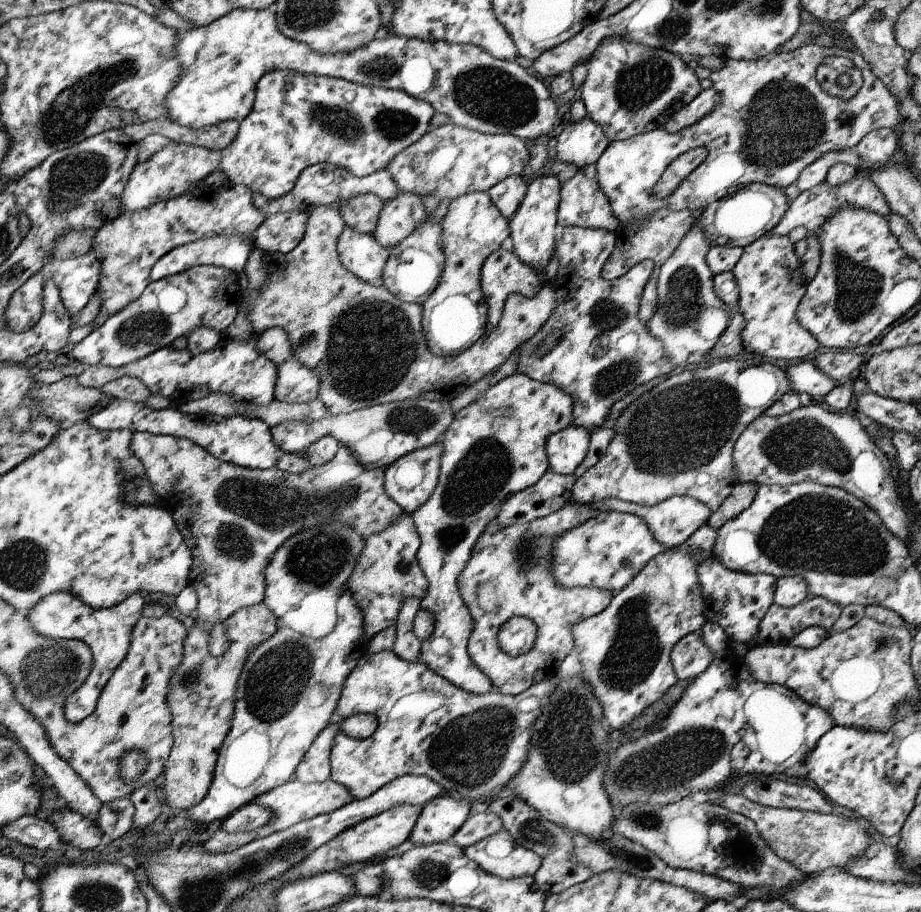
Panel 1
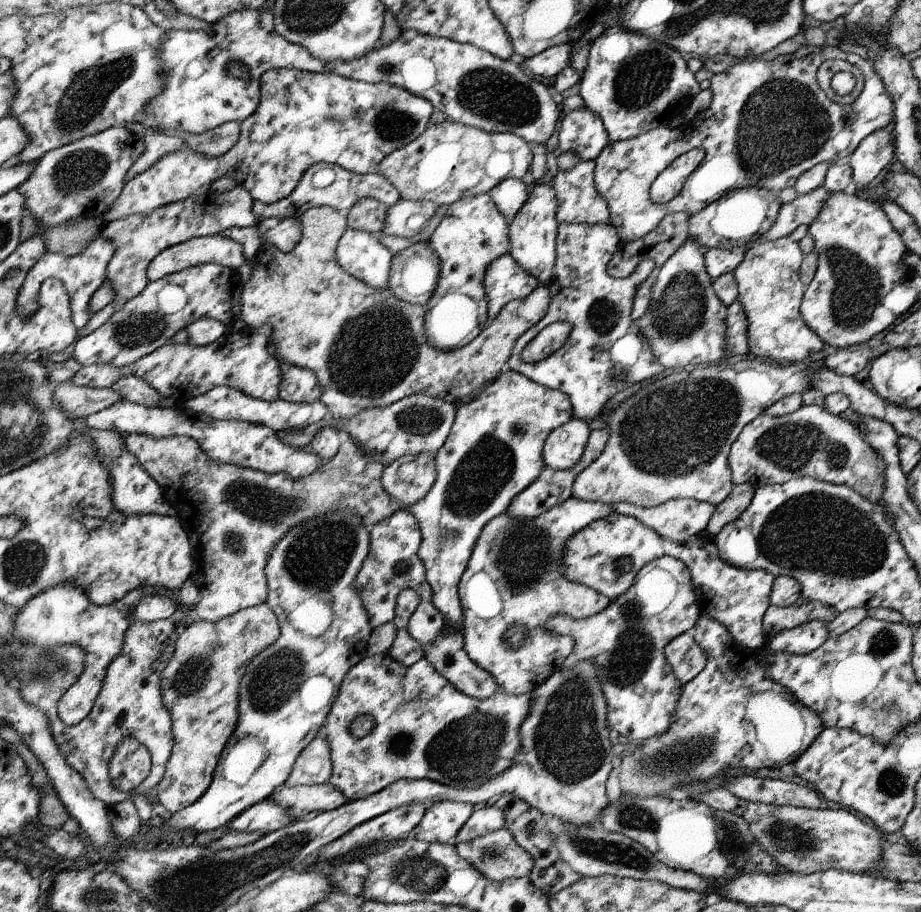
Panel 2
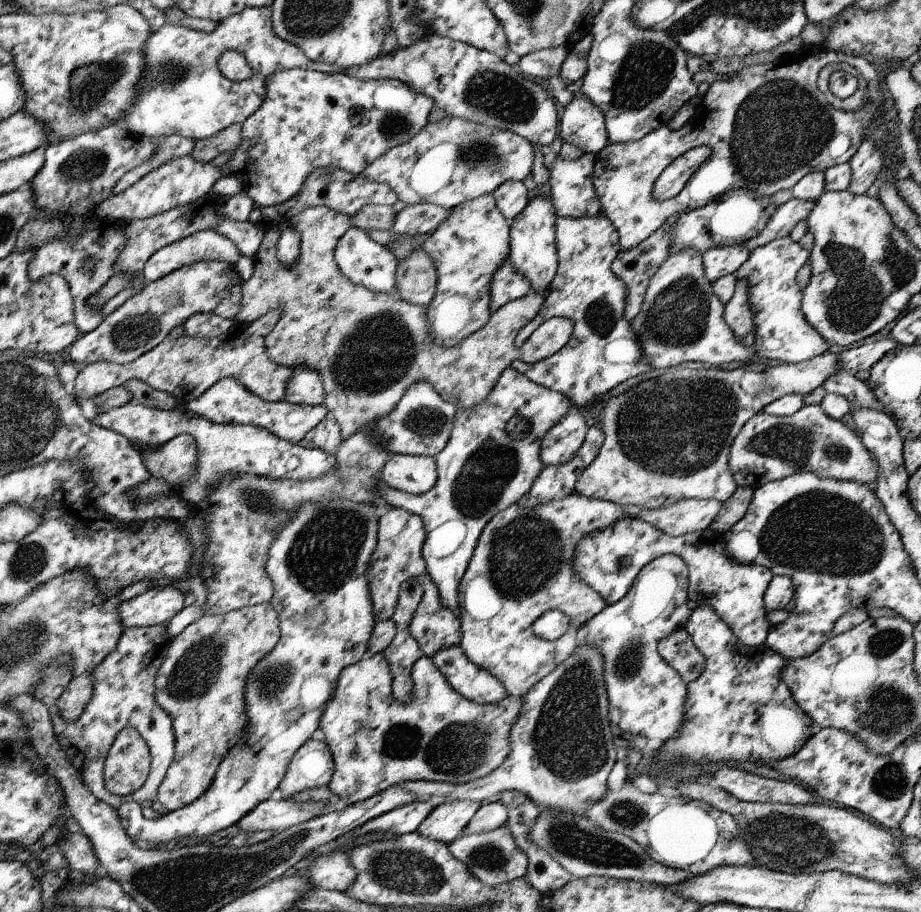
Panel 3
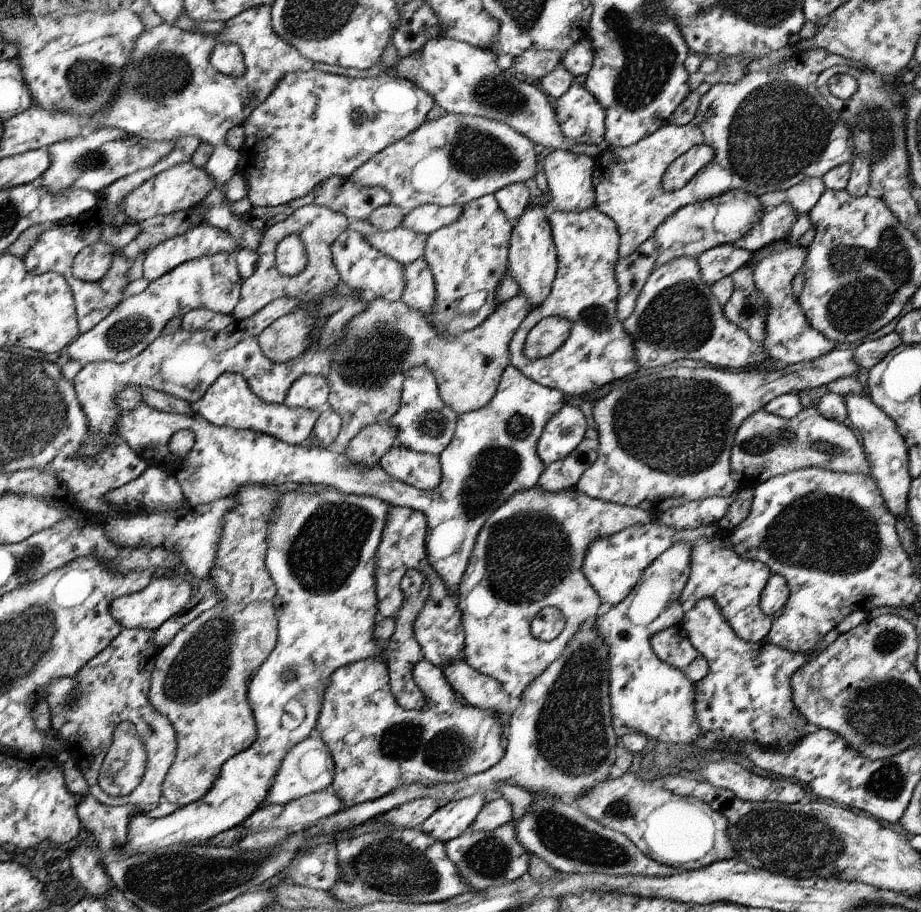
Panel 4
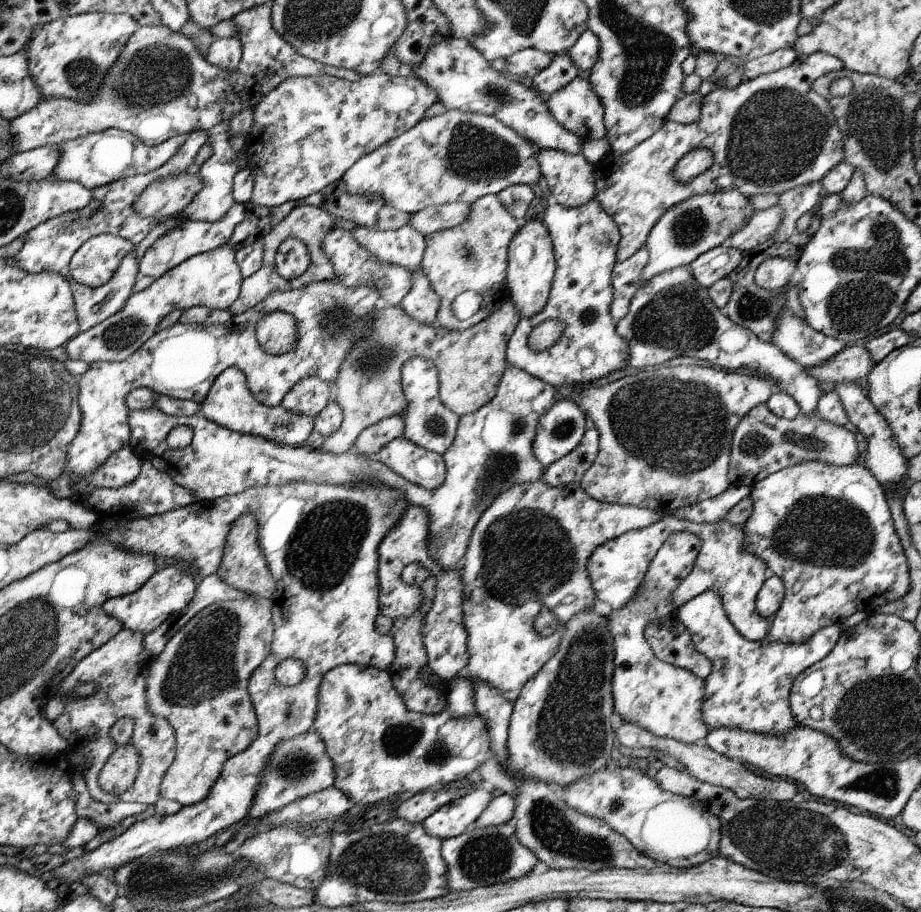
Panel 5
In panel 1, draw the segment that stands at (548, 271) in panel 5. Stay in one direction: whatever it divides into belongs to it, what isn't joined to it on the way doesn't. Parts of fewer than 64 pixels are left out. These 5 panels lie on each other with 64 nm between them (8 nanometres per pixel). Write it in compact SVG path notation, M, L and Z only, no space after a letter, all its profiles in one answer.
M556 173L533 177L527 185L527 191L519 209L509 220L513 251L520 260L540 271L541 274L555 251L558 239L557 210L561 199L561 182Z

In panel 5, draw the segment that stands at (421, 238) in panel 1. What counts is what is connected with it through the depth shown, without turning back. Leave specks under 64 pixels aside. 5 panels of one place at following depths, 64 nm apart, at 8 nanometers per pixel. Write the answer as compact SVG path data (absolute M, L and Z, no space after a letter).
M418 266L411 273L412 286L401 302L402 308L414 320L425 325L435 325L435 318L439 309L439 296L434 292L423 268Z

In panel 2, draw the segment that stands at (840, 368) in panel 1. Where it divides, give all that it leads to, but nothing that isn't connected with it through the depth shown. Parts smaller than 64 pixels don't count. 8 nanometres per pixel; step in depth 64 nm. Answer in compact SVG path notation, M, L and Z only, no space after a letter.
M881 344L878 347L876 346L876 348L868 346L866 350L837 349L833 354L823 358L823 364L824 367L832 370L837 375L853 377L855 374L862 372L862 369L866 368L866 366L870 366L871 362L878 355L886 352L888 348Z

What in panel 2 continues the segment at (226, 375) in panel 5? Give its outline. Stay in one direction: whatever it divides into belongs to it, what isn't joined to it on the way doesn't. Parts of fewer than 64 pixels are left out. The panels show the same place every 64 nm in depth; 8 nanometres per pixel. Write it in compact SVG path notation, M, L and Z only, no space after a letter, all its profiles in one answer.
M227 386L210 389L205 395L190 399L184 407L219 421L241 420L260 423L261 425L269 426L276 434L282 429L301 429L329 417L329 410L320 400L313 403L289 403L277 398L275 401L266 402L252 398L250 395Z

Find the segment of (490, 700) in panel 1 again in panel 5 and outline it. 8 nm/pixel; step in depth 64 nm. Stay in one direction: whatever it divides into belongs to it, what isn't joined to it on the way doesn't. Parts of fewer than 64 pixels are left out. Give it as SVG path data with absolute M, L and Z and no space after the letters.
M340 665L328 682L324 682L324 698L320 698L320 718L315 718L317 730L327 745L327 753L335 763L335 784L350 798L354 808L364 808L382 803L396 796L404 799L422 791L438 790L450 786L464 777L474 775L480 765L489 759L495 760L491 738L485 718L455 717L448 706L448 685L428 665L419 674L433 687L442 687L446 696L446 706L437 713L419 713L406 708L402 697L395 691L388 670L378 670L373 666Z

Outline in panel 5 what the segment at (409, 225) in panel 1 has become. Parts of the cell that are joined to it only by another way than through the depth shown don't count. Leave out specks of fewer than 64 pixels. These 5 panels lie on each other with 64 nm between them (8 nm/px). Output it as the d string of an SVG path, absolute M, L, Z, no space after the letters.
M464 202L429 206L411 214L409 225L424 236L458 226L468 215L471 205Z

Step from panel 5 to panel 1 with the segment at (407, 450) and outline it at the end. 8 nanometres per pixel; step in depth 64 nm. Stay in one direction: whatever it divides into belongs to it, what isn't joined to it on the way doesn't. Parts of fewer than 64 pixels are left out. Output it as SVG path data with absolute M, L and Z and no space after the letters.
M436 441L421 450L404 455L390 466L384 468L384 486L388 496L402 507L404 513L412 514L418 510L434 492L439 481L443 441Z

